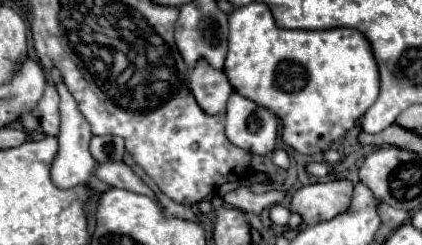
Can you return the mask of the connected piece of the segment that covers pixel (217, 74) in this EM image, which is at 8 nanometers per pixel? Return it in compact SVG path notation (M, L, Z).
M199 60L189 76L189 88L207 114L225 114L225 104L233 88L223 70L215 70L205 60Z

